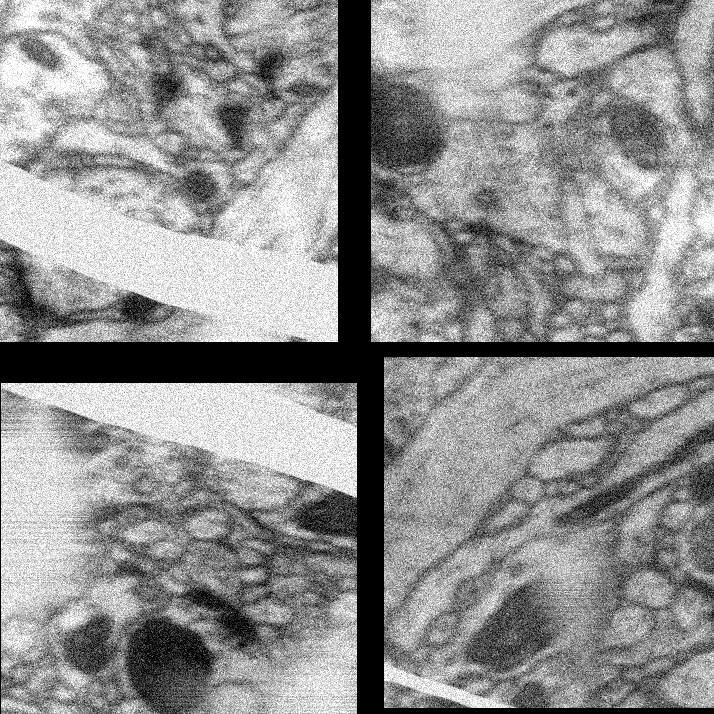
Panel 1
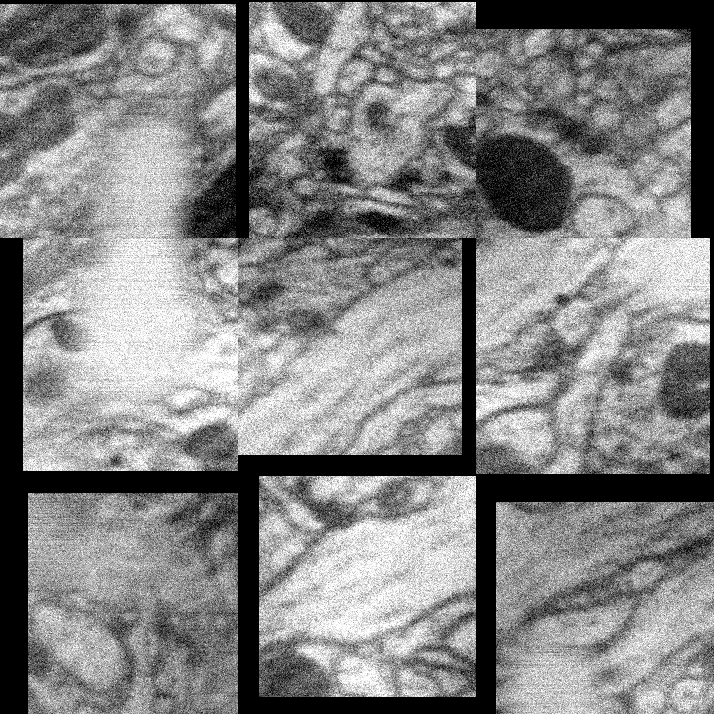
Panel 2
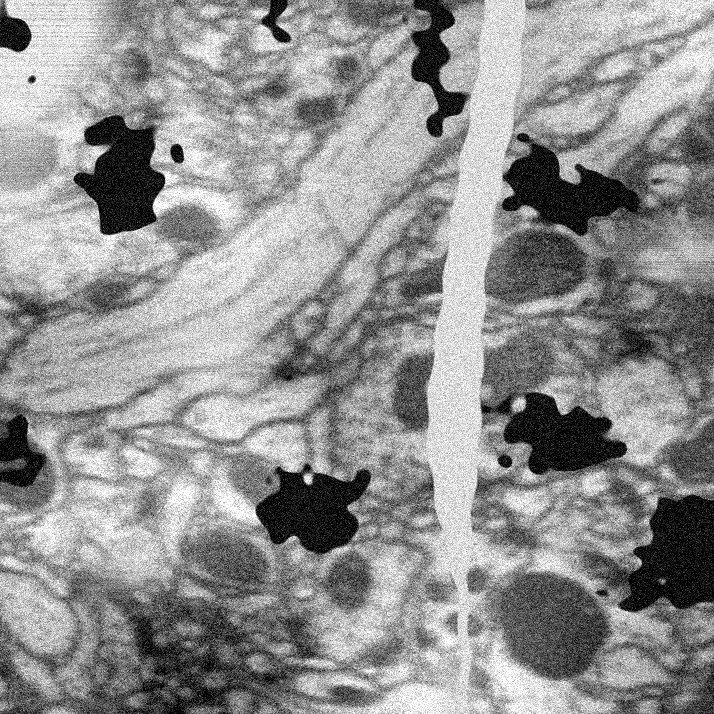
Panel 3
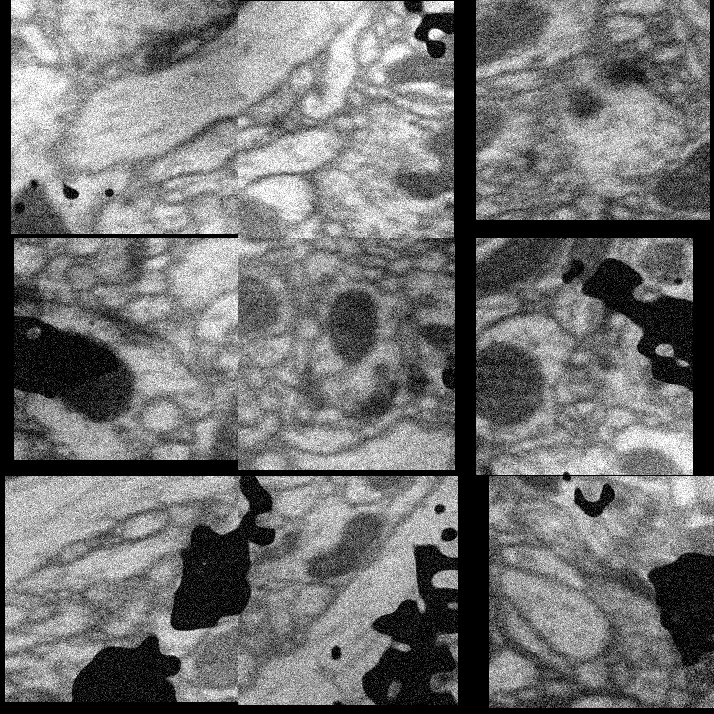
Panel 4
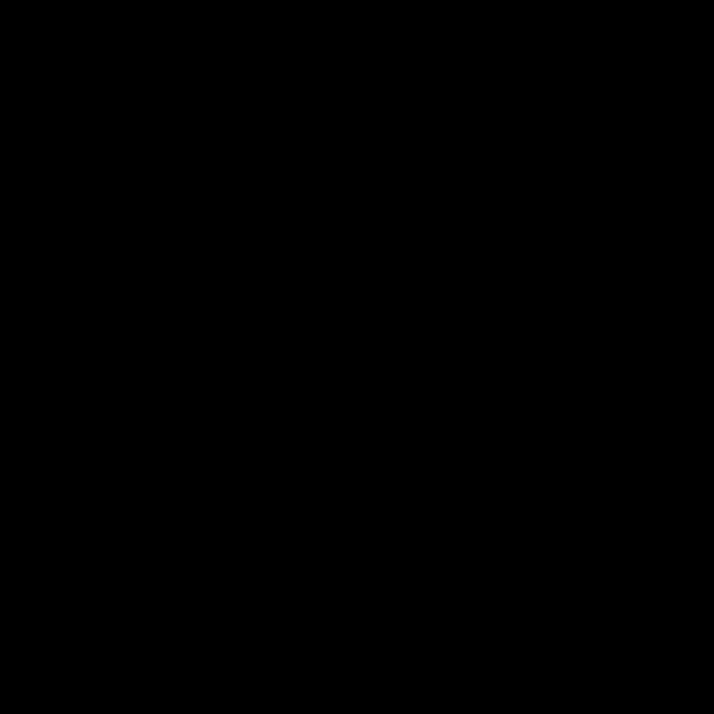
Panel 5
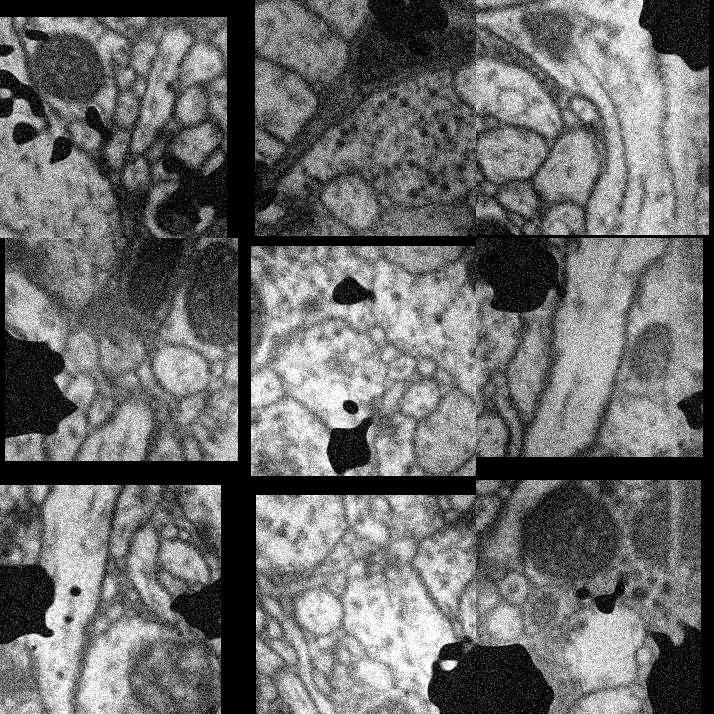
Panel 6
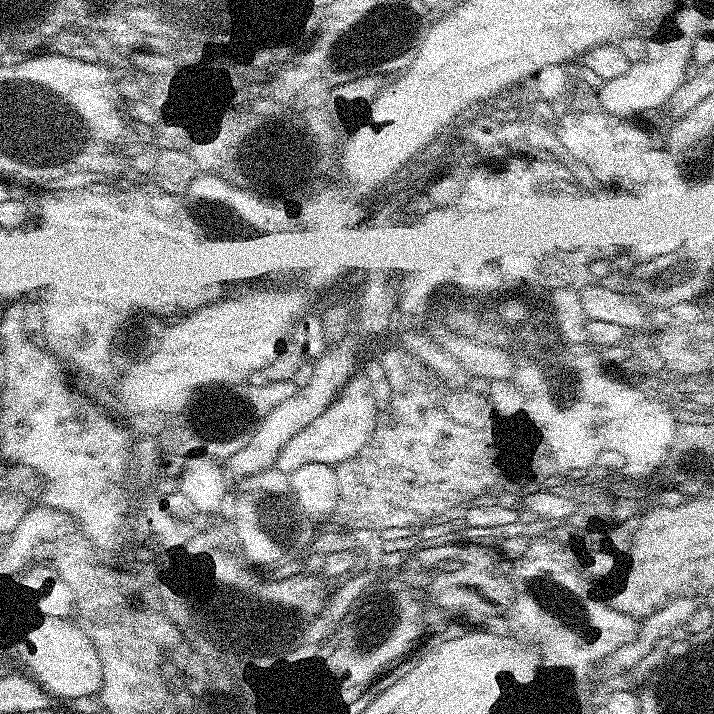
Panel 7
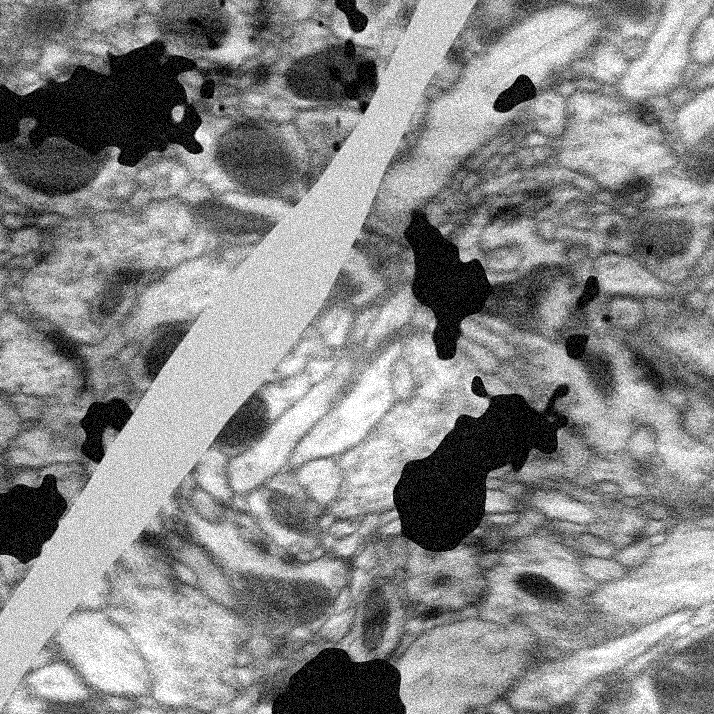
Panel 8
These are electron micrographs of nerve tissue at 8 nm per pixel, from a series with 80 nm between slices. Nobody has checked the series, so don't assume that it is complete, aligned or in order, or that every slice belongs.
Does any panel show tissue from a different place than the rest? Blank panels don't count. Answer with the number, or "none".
6

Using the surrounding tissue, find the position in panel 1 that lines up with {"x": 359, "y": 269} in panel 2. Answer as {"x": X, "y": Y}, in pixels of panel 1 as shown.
{"x": 429, "y": 376}

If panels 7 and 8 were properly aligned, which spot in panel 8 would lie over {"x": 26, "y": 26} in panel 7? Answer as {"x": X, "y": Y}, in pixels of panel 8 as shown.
{"x": 56, "y": 42}

